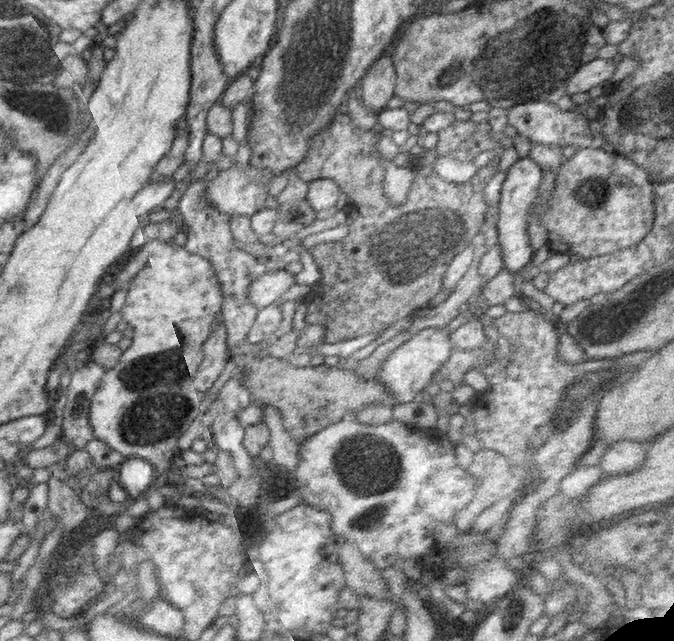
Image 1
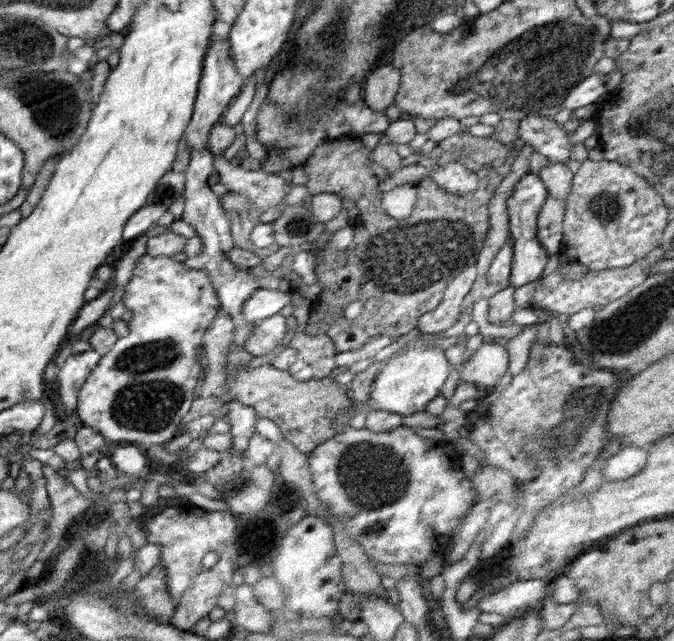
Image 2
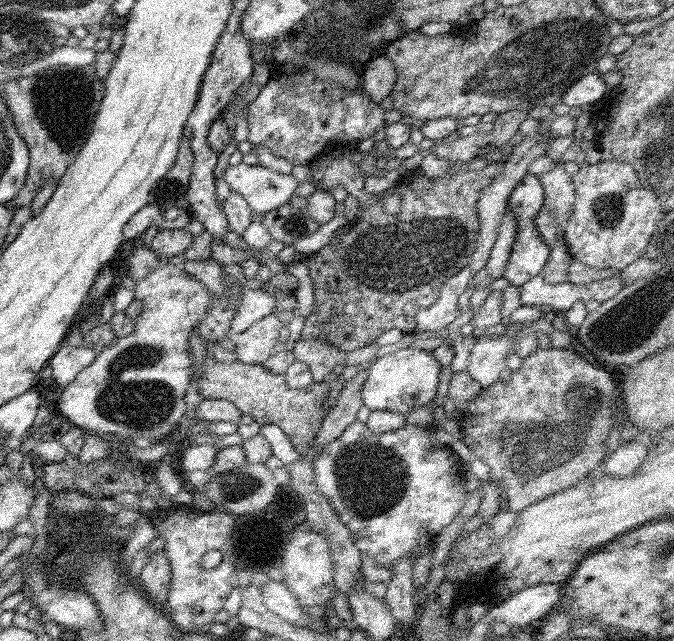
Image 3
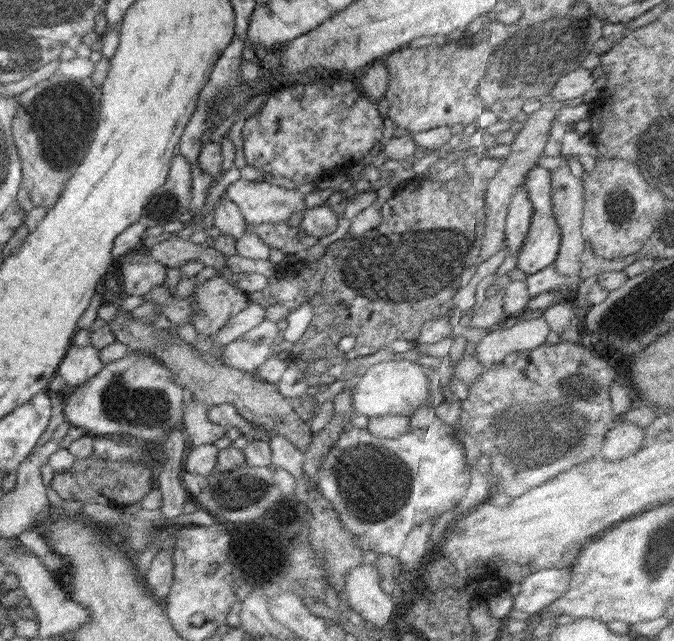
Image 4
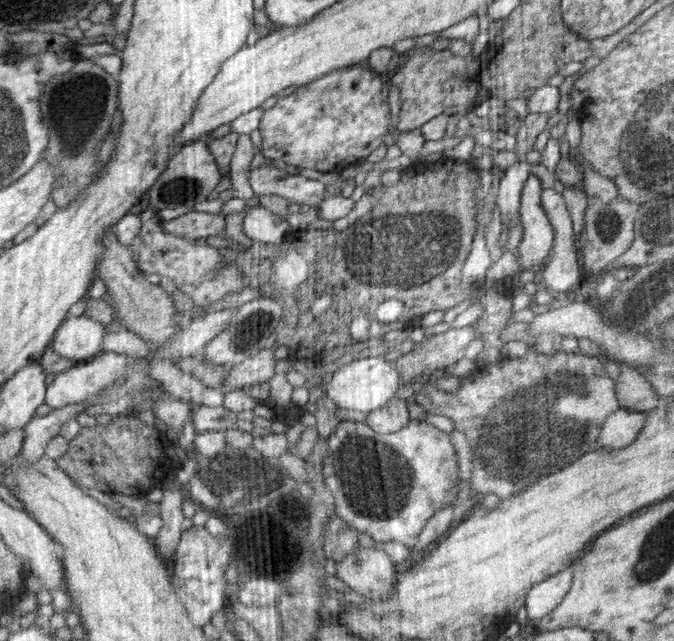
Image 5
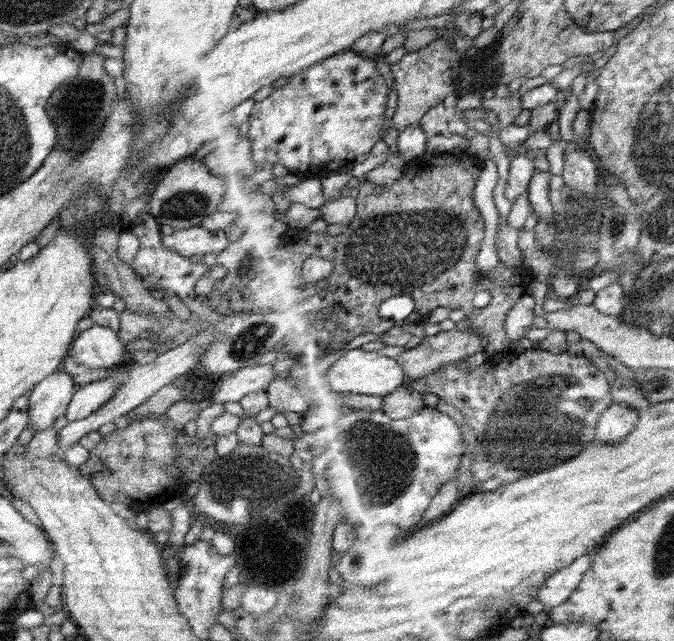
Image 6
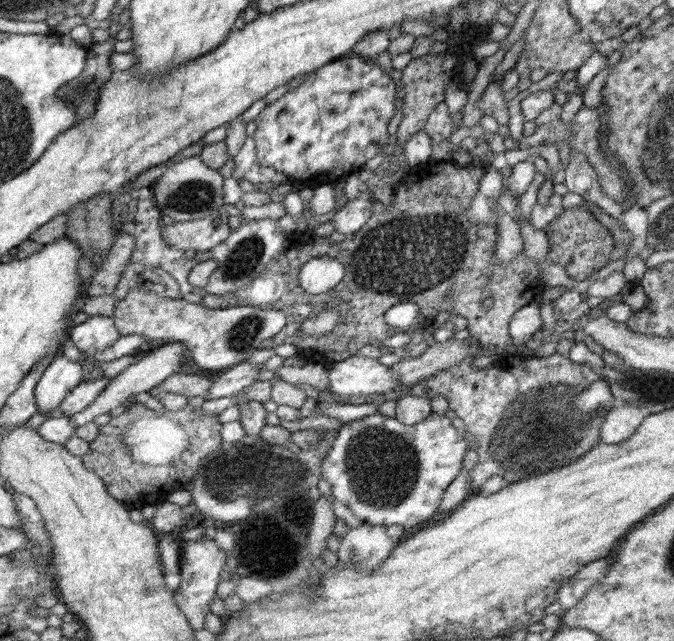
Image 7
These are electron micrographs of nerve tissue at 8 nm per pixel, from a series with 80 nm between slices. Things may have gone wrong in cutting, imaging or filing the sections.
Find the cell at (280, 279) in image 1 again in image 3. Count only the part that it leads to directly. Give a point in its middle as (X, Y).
(255, 306)

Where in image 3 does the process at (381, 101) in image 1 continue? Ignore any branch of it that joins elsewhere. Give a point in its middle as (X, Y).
(379, 77)

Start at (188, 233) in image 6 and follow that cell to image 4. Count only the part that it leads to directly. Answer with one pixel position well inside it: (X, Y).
(175, 253)

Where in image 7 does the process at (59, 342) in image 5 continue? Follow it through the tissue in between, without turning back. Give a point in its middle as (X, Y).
(99, 333)

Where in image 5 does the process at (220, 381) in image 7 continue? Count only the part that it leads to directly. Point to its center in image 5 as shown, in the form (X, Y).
(262, 368)

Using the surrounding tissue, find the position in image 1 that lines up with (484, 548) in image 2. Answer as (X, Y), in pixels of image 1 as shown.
(478, 536)

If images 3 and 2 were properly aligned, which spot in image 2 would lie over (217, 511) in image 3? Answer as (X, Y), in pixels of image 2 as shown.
(218, 510)

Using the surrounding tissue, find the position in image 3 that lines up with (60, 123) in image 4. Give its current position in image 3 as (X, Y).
(67, 109)

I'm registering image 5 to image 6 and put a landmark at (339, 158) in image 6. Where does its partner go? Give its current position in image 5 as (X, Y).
(347, 160)

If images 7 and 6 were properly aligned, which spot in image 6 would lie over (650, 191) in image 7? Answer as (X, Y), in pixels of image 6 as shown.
(647, 185)

